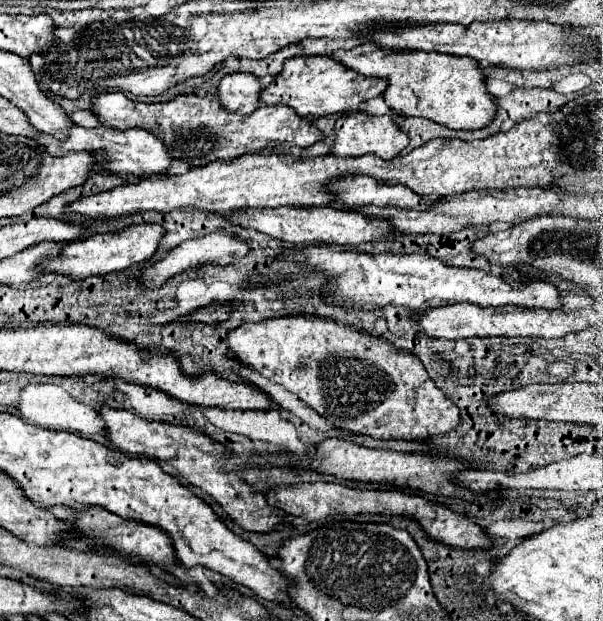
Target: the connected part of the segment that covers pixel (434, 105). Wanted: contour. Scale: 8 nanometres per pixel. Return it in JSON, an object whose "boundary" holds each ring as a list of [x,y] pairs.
{"boundary":[[[365,42],[351,50],[335,50],[329,56],[363,76],[385,78],[387,90],[383,92],[383,98],[395,114],[423,116],[455,130],[483,128],[491,122],[491,116],[495,116],[495,98],[487,94],[483,70],[471,58],[441,52],[389,50],[375,42]]]}

